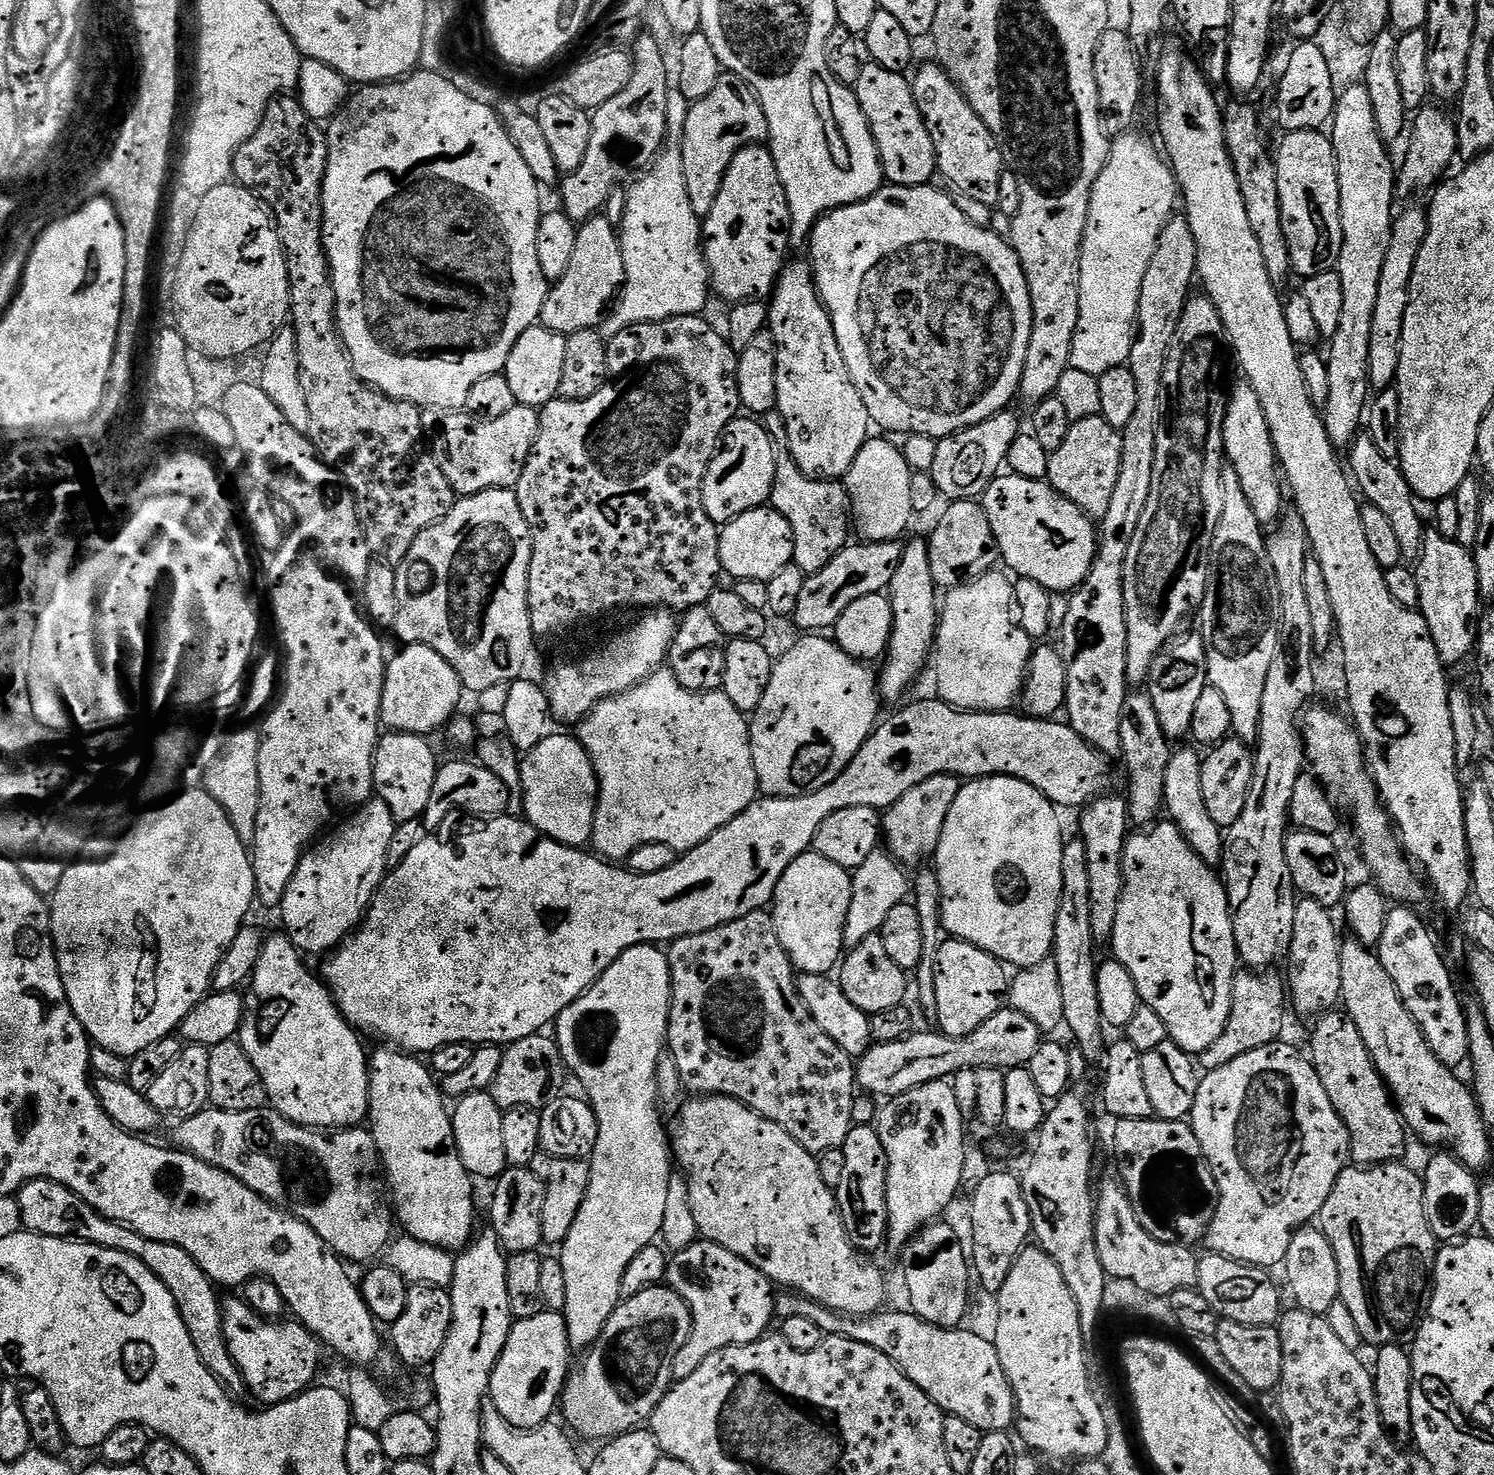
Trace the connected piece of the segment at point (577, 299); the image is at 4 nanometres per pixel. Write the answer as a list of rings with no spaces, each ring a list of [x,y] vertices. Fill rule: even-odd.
[[[597,214],[577,227],[574,258],[570,260],[566,274],[562,274],[549,287],[548,297],[540,311],[539,323],[565,334],[599,329],[613,311],[625,282],[626,262],[622,258],[617,225],[612,225],[604,214]]]

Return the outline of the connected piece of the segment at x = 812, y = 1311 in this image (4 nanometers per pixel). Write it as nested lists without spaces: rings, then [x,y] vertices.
[[[784,1290],[777,1295],[775,1315],[781,1321],[786,1318],[807,1318],[810,1322],[814,1322],[814,1326],[818,1326],[818,1330],[822,1330],[825,1336],[848,1337],[852,1341],[863,1342],[866,1346],[874,1346],[895,1361],[903,1373],[947,1415],[973,1423],[982,1433],[1005,1432],[1013,1427],[1016,1417],[1016,1399],[1005,1371],[1002,1370],[995,1343],[987,1342],[962,1329],[936,1327],[908,1310],[888,1311],[881,1310],[865,1317],[845,1316],[841,1312],[830,1310],[830,1306],[822,1306],[817,1300],[810,1300],[793,1290]]]

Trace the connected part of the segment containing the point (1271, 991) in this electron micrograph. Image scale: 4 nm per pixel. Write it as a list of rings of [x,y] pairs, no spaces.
[[[1240,970],[1232,980],[1232,1001],[1230,1002],[1230,1018],[1226,1022],[1226,1030],[1218,1034],[1212,1045],[1206,1046],[1204,1052],[1199,1053],[1198,1064],[1204,1072],[1213,1072],[1234,1058],[1242,1058],[1242,1054],[1250,1054],[1250,1050],[1258,1050],[1258,1046],[1277,1043],[1284,1032],[1284,1008],[1286,1012],[1286,984],[1283,979],[1275,976],[1272,970]]]

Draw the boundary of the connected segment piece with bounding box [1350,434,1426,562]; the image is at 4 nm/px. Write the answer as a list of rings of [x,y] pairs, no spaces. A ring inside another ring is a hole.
[[[1367,434],[1357,435],[1356,439],[1352,441],[1350,455],[1352,455],[1350,472],[1354,477],[1354,484],[1359,495],[1367,503],[1378,506],[1378,510],[1382,510],[1382,514],[1386,514],[1386,518],[1390,518],[1402,549],[1404,561],[1415,562],[1419,560],[1420,551],[1424,545],[1426,525],[1424,525],[1423,518],[1420,517],[1419,510],[1416,509],[1418,497],[1401,472],[1399,463],[1396,460],[1386,458],[1386,454],[1382,454],[1382,450],[1378,450],[1378,446],[1374,446],[1372,437]],[[1354,475],[1356,475],[1356,480]]]

